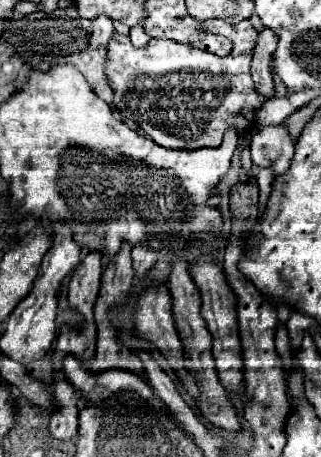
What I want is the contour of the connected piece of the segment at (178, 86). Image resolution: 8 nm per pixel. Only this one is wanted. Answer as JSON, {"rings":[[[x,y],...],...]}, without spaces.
{"rings":[[[211,19],[205,27],[211,33],[221,33],[231,39],[233,49],[229,55],[219,57],[185,43],[173,43],[173,39],[151,39],[145,47],[133,47],[131,39],[119,33],[115,33],[107,45],[107,77],[115,91],[117,109],[161,147],[219,147],[227,129],[243,137],[253,129],[259,107],[269,101],[257,93],[249,73],[259,35],[251,27],[251,21],[231,25],[223,19]]]}

